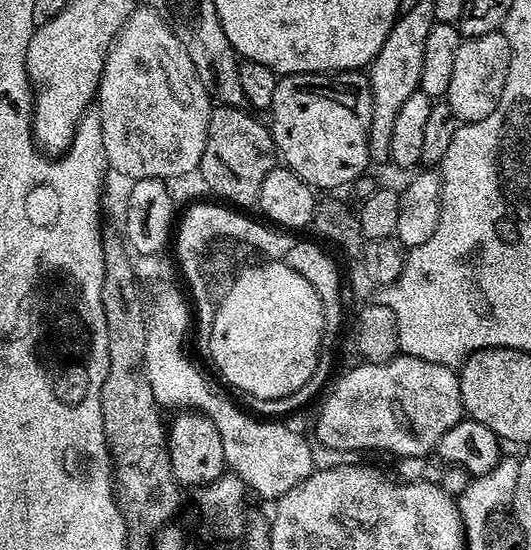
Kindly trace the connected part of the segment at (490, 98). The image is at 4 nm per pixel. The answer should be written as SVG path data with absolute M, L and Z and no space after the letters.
M489 33L479 37L467 37L456 51L456 64L452 67L452 83L448 83L448 91L444 98L459 122L479 121L500 103L500 95L504 91L504 83L508 79L510 66L510 48L508 39L503 33Z

